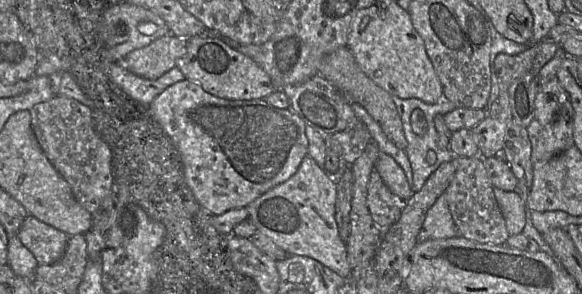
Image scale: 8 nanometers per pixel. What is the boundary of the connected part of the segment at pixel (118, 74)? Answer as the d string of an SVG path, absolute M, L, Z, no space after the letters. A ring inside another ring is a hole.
M108 62L104 64L103 71L110 79L112 89L141 105L150 105L167 87L185 79L184 74L176 66L154 80L135 75L122 63Z

